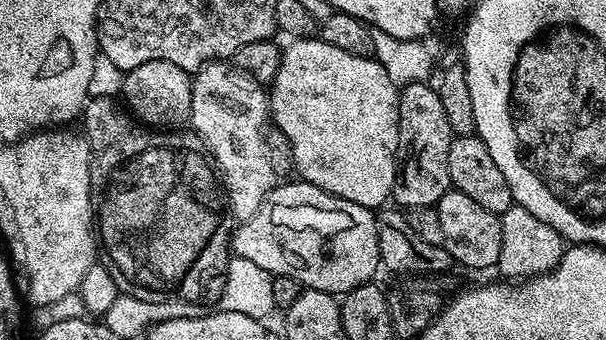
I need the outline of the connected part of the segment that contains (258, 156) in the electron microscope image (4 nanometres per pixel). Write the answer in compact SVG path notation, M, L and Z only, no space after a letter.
M194 92L189 125L193 133L198 135L205 153L212 159L220 175L229 213L231 210L238 220L248 219L258 211L260 204L264 204L276 185L272 160L268 160L264 133L268 125L267 115L258 112L251 116L252 111L247 106L230 106L225 100L206 102L205 96L207 97L205 93Z

